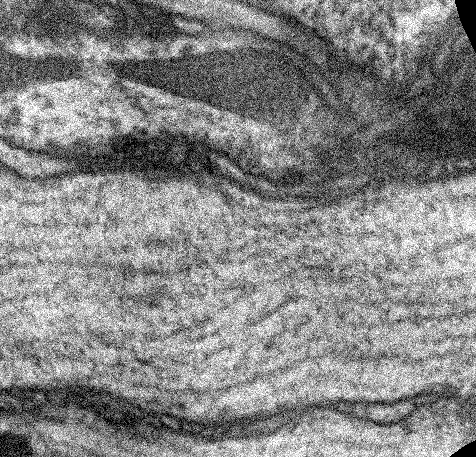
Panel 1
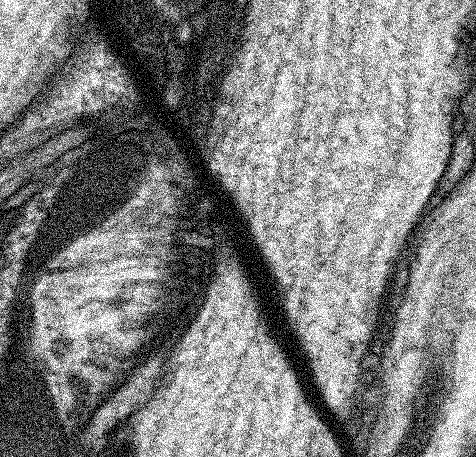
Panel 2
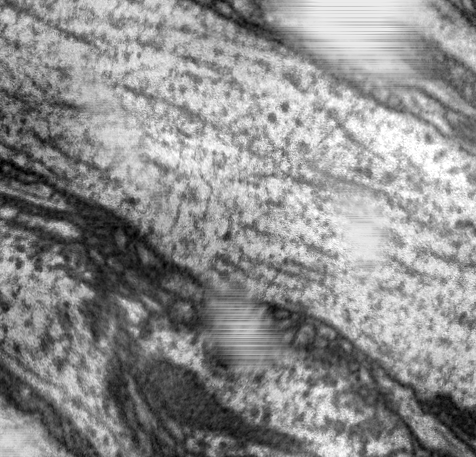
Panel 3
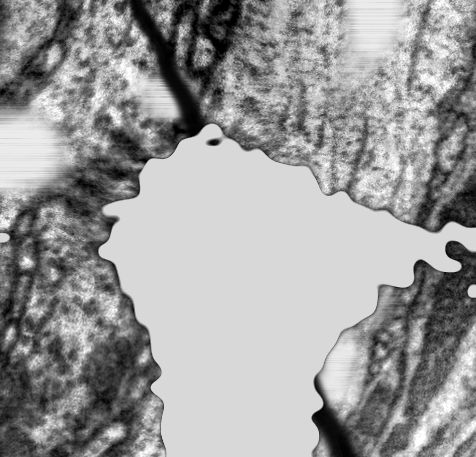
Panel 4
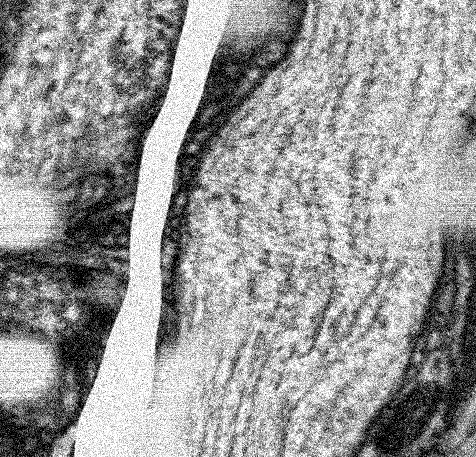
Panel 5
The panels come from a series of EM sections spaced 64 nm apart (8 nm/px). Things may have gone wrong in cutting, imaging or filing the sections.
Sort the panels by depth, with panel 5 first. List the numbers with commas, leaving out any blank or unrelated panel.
5, 4, 3, 2, 1

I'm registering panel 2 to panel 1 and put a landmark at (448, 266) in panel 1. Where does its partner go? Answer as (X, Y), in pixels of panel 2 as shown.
(316, 48)

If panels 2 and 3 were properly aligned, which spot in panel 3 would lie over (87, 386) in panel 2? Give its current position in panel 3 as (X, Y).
(378, 420)

